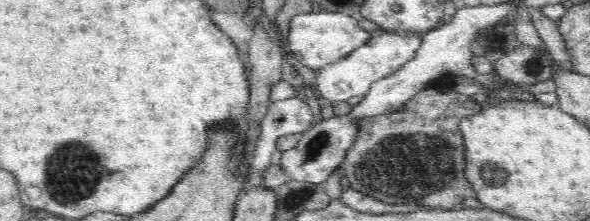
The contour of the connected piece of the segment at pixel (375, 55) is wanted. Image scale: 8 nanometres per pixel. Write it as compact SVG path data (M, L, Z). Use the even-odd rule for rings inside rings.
M383 33L371 37L365 44L350 52L347 56L317 70L316 88L323 98L329 101L347 101L353 96L365 96L369 88L377 81L385 79L413 60L415 52L421 46L421 36L412 34Z

